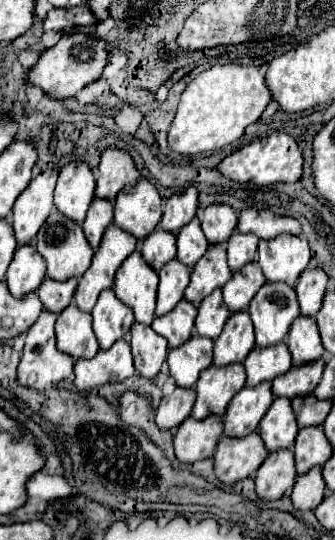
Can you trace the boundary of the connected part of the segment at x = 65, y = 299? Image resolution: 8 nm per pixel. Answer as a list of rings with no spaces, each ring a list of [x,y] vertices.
[[[46,278],[38,288],[38,296],[40,296],[44,308],[50,312],[56,312],[56,314],[62,312],[68,304],[72,304],[76,284],[78,284],[76,278],[70,278],[64,282],[56,282],[52,278]]]

